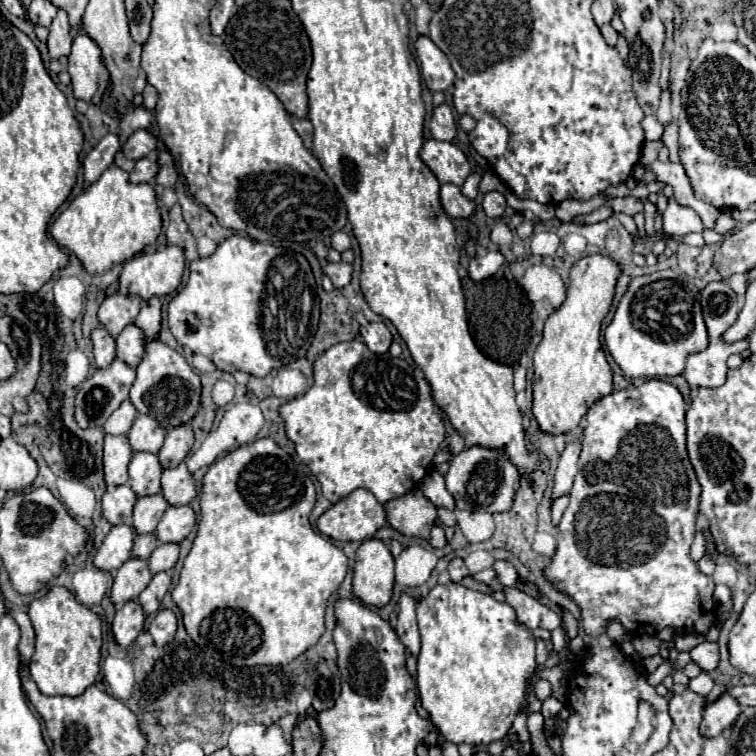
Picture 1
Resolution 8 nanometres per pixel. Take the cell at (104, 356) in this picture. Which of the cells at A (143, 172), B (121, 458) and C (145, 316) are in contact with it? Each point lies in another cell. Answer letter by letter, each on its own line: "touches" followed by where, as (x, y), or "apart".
A: apart
B: apart
C: apart

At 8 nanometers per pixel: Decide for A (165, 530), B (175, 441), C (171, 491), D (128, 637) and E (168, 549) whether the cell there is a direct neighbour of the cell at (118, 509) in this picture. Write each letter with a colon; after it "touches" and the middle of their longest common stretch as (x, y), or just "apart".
A: apart
B: apart
C: apart
D: apart
E: apart

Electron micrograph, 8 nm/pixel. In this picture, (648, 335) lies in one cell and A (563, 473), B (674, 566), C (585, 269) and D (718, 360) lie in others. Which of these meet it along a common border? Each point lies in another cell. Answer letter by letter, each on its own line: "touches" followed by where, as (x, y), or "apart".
A: apart
B: touches (654, 378)
C: touches (603, 343)
D: touches (692, 354)

